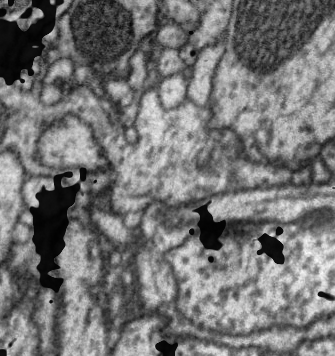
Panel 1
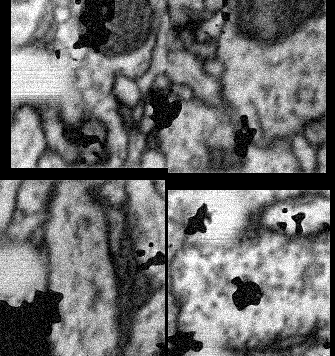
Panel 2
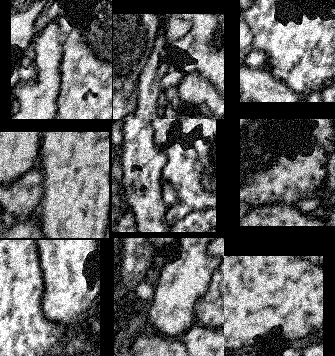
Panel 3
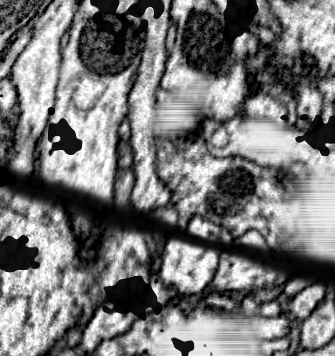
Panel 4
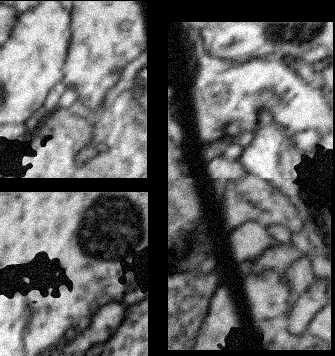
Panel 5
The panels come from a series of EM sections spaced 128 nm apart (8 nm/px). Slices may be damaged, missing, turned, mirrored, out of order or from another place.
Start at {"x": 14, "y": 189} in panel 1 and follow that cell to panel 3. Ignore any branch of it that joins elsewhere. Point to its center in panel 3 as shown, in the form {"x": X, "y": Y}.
{"x": 12, "y": 150}

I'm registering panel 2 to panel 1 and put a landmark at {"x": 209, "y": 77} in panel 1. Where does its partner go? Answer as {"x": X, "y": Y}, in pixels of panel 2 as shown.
{"x": 200, "y": 72}

